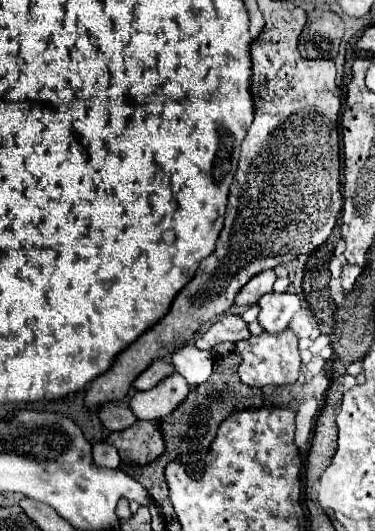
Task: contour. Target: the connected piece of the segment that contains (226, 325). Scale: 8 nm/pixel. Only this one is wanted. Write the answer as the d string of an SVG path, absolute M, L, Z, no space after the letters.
M227 314L219 318L199 340L195 340L195 346L201 350L211 350L215 344L231 342L237 344L239 340L249 338L251 332L247 328L247 322L239 314Z

